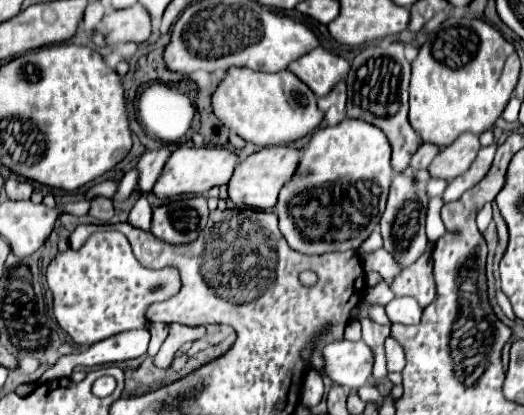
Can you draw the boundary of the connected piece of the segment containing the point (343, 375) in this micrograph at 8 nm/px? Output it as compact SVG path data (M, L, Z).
M334 341L324 347L324 373L346 389L358 389L372 377L374 353L364 341Z

